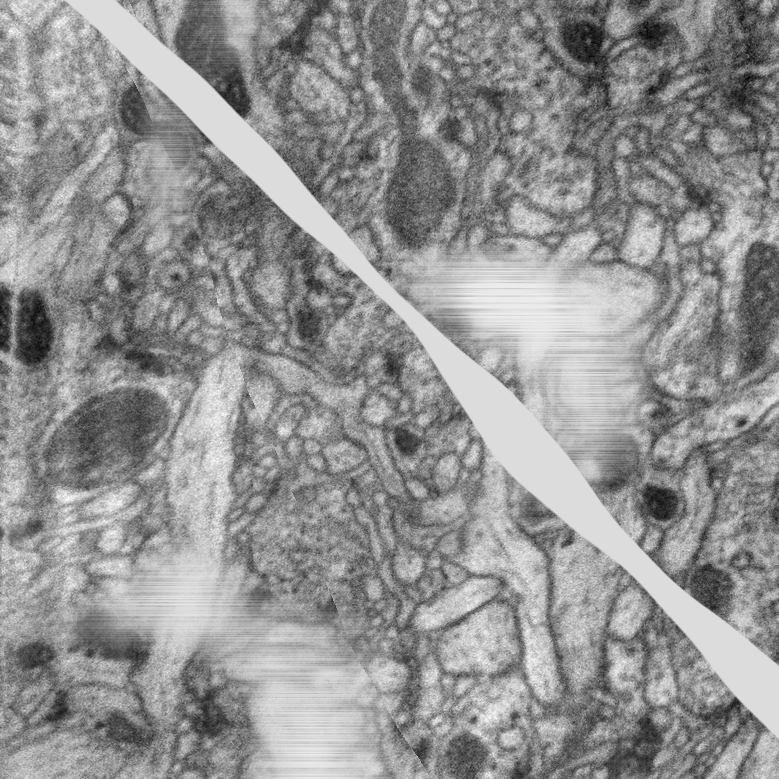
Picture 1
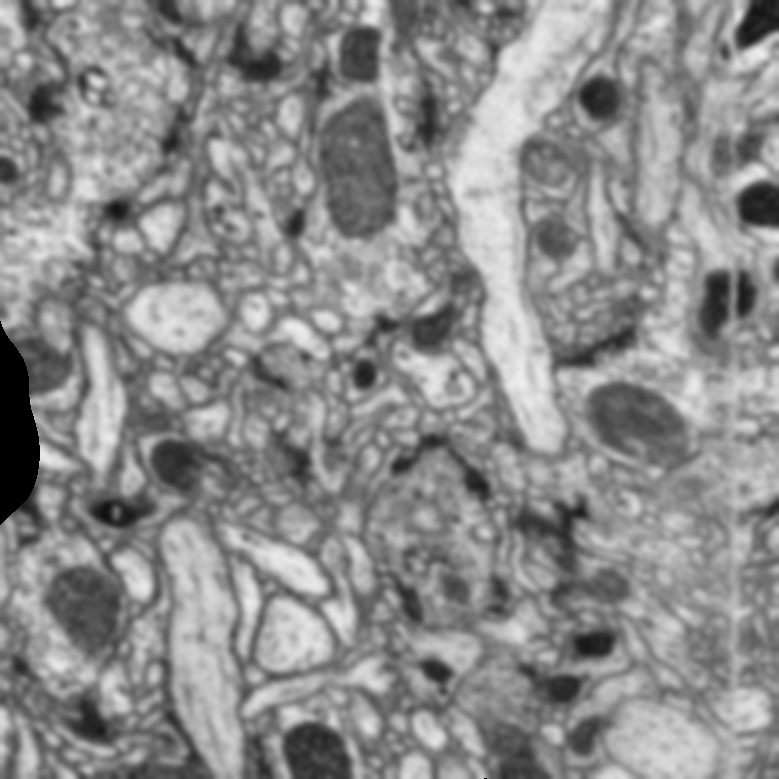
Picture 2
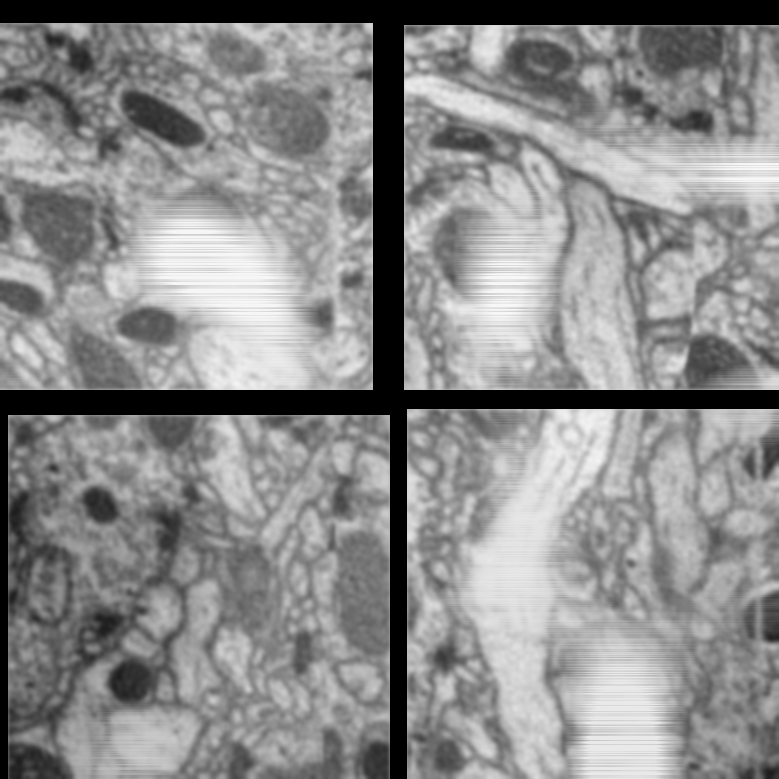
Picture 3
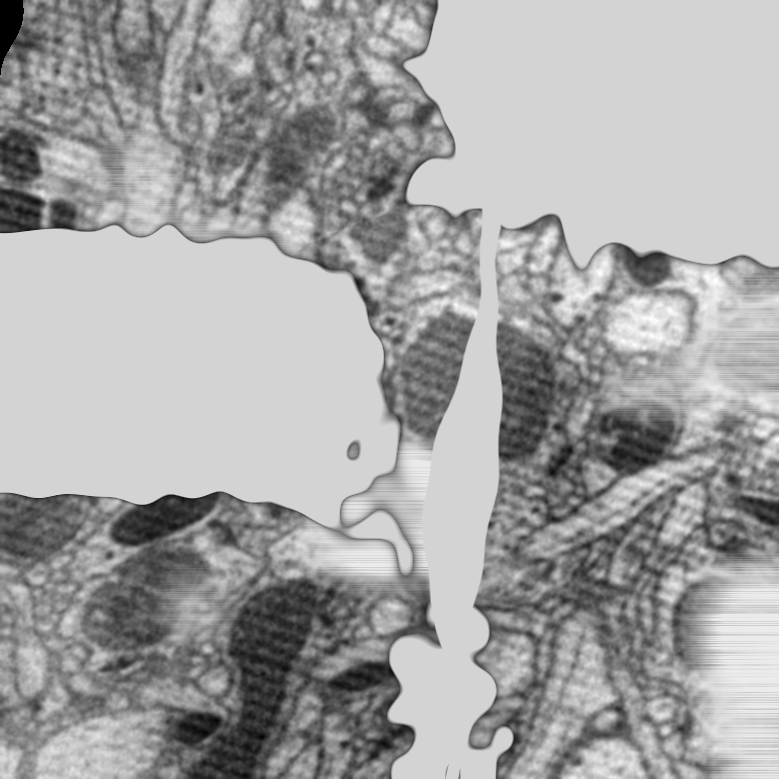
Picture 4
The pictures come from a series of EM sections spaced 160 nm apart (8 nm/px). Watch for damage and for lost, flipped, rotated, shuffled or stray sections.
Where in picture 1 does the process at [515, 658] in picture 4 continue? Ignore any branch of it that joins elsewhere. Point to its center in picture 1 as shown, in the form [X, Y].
[485, 643]

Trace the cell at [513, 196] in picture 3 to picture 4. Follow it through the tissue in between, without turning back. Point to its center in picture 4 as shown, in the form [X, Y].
[687, 512]

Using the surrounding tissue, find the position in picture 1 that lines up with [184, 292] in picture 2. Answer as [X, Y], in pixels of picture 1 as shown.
[626, 280]

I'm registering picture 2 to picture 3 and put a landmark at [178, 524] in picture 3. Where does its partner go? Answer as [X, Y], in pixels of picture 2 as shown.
[179, 110]

